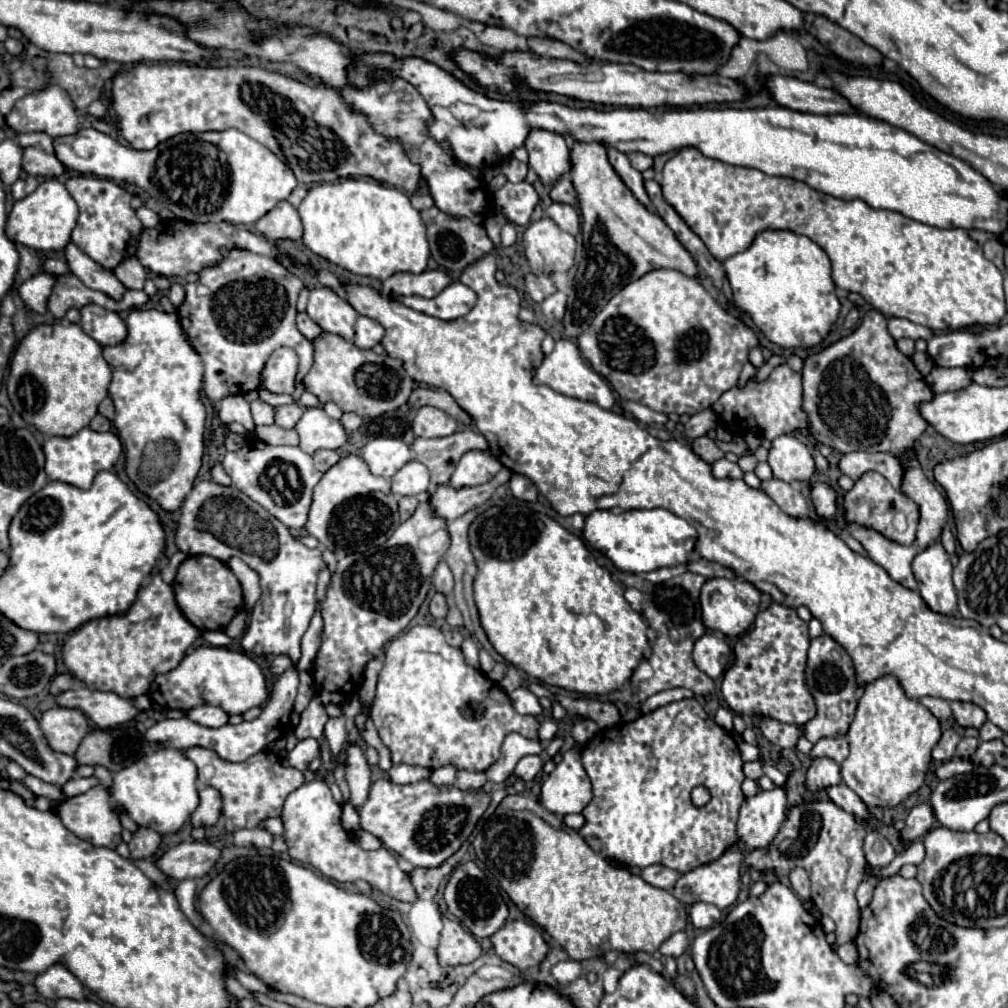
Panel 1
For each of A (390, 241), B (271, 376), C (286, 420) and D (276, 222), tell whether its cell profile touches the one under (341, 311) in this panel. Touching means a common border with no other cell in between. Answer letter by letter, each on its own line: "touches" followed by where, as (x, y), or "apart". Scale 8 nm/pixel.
A: apart
B: apart
C: apart
D: apart

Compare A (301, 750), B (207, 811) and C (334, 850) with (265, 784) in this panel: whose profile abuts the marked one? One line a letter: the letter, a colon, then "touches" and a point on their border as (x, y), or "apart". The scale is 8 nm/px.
A: touches (296, 768)
B: touches (220, 794)
C: touches (288, 795)

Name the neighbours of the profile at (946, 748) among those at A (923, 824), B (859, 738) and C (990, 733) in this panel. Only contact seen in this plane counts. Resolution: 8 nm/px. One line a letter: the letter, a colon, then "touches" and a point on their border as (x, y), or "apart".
A: apart
B: touches (935, 744)
C: apart

